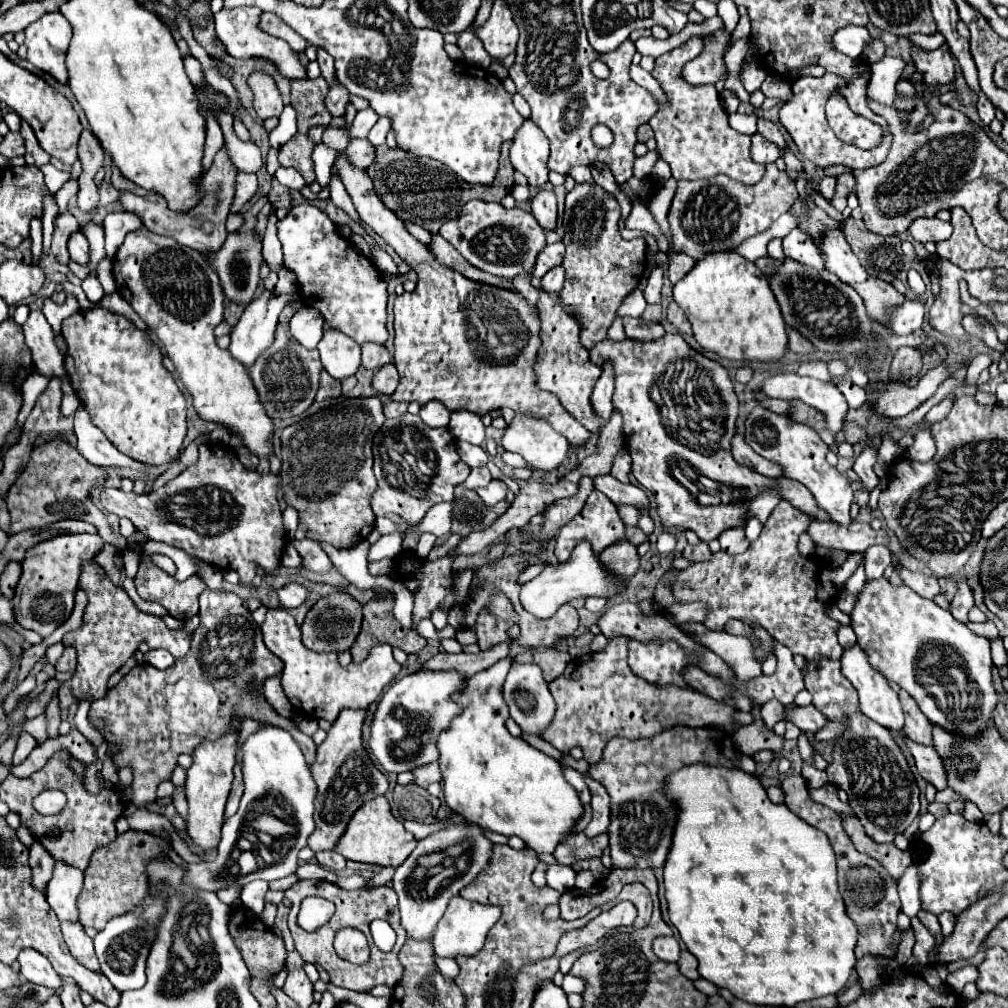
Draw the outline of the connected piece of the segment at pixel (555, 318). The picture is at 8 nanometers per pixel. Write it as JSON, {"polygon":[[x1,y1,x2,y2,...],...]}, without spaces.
{"polygon":[[541,293,539,297,539,317,541,317,541,351,539,351,539,363,537,363,537,385,545,391,551,391,557,395,561,405,589,431,589,433,601,433,601,419,595,417,593,405,589,405,589,397,593,393,593,385,597,383,601,375,601,367,593,365,589,361,589,351,583,349,579,343,579,323,559,305,555,303,547,293]]}

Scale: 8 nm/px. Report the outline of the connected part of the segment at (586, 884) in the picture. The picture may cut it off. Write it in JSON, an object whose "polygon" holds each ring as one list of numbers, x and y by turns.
{"polygon":[[579,871,579,873,577,873,577,883,575,883,577,889,589,891,593,885,595,885,595,877,593,877,591,871]]}

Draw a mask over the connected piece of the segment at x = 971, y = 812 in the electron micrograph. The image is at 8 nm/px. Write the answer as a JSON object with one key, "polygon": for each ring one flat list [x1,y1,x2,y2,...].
{"polygon":[[969,801,965,804,963,817,971,822,981,822,983,821,984,815,973,802]]}

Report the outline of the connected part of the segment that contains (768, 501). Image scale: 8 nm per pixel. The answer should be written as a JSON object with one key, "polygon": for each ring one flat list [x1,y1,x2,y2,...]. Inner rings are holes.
{"polygon":[[763,491,759,493,751,505,749,505,749,511,753,515,757,515,761,519,761,523,767,521,767,517,771,515,771,511,777,507,777,503,781,501,781,495,777,495,777,491]]}

